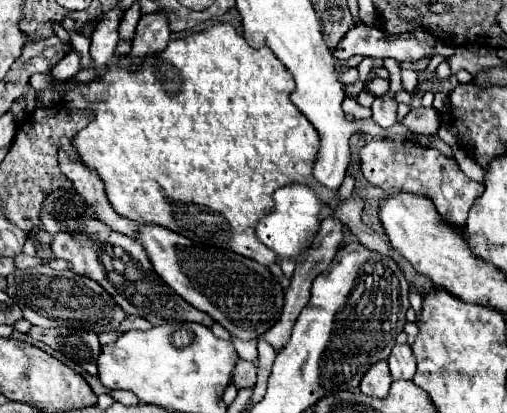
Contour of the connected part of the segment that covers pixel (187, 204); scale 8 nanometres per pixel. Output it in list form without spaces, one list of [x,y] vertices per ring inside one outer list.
[[[219,22],[203,32],[193,32],[185,38],[169,40],[165,50],[145,56],[141,60],[141,64],[135,68],[133,68],[133,58],[129,54],[115,56],[113,64],[107,68],[107,72],[103,76],[97,76],[91,82],[83,82],[83,84],[77,84],[75,88],[67,90],[63,94],[63,106],[67,110],[91,110],[95,114],[95,118],[83,130],[79,130],[75,134],[73,148],[77,150],[77,154],[89,168],[97,170],[97,174],[101,176],[101,180],[105,184],[107,200],[111,202],[111,206],[117,214],[131,218],[139,224],[165,226],[181,236],[187,236],[189,240],[199,242],[199,244],[227,248],[227,250],[233,250],[247,258],[253,258],[263,266],[269,266],[277,260],[277,256],[267,246],[263,246],[259,240],[255,240],[253,228],[255,228],[255,222],[263,216],[263,212],[271,212],[271,208],[273,208],[271,194],[289,182],[301,182],[301,184],[315,186],[315,180],[311,176],[311,166],[315,162],[317,150],[319,150],[319,136],[315,134],[315,128],[311,128],[311,124],[303,116],[303,112],[299,112],[295,108],[295,104],[291,104],[291,100],[289,100],[291,88],[295,88],[291,74],[287,72],[287,68],[283,68],[283,64],[273,56],[273,52],[269,48],[251,48],[247,44],[247,40],[241,34],[237,34],[237,30],[229,22]]]

